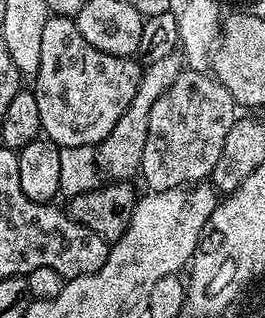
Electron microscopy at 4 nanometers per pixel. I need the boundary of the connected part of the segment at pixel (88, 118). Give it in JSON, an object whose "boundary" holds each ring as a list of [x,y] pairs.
{"boundary":[[[49,16],[42,28],[41,59],[34,76],[35,88],[38,90],[38,112],[42,115],[42,133],[48,140],[59,145],[61,149],[73,149],[87,145],[95,147],[114,131],[114,123],[122,119],[122,111],[130,107],[134,93],[138,91],[142,66],[139,60],[132,57],[106,55],[106,51],[98,51],[98,47],[90,47],[86,39],[82,39],[82,31],[78,31],[75,20],[71,17]]]}

